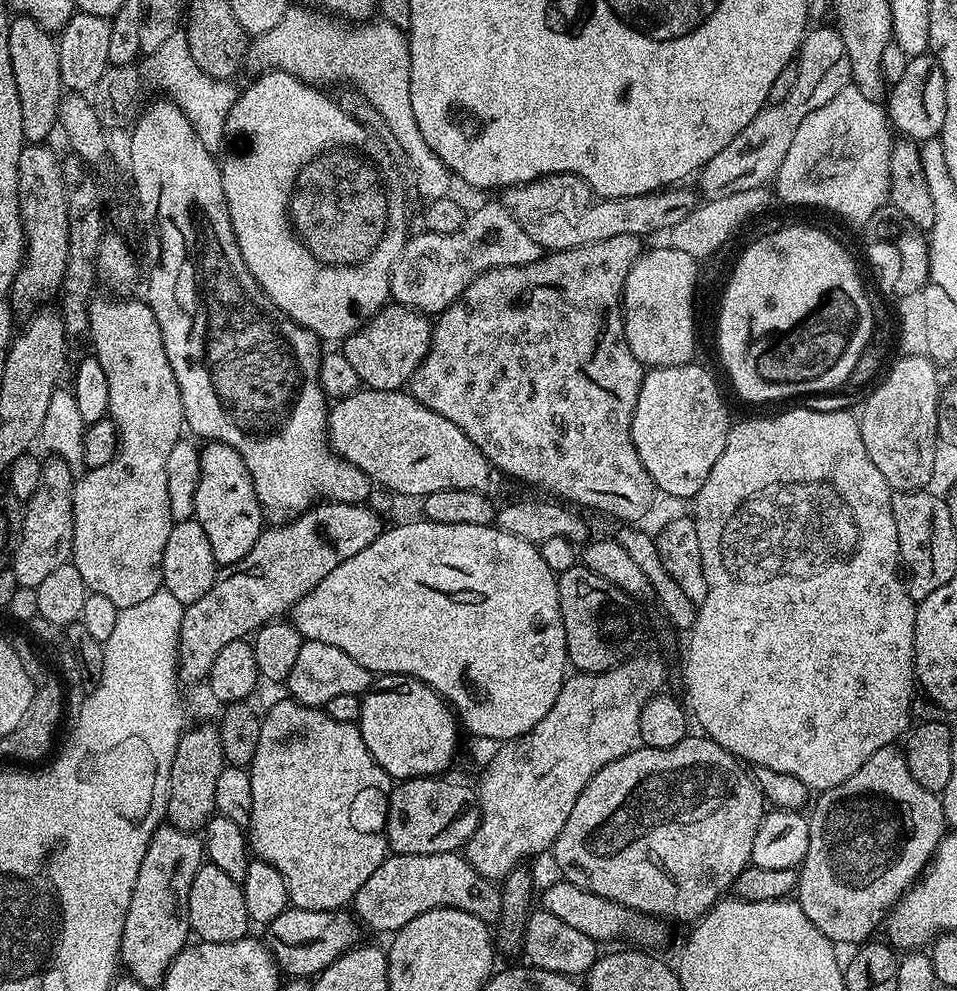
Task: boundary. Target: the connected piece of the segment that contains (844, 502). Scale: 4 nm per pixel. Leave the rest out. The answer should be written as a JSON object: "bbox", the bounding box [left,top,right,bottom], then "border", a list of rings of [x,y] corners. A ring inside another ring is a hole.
{"bbox":[684,408,917,793],"border":[[[792,408],[789,412],[764,416],[761,420],[740,420],[737,424],[735,421],[728,430],[726,450],[718,454],[718,462],[714,462],[710,478],[706,478],[702,490],[698,490],[694,497],[694,519],[698,546],[702,546],[705,586],[703,600],[696,610],[696,621],[686,636],[684,692],[688,695],[687,707],[693,717],[696,715],[699,731],[737,760],[756,768],[794,774],[794,778],[802,778],[808,789],[817,793],[846,782],[854,770],[862,770],[862,766],[866,766],[866,758],[871,758],[888,744],[896,744],[899,736],[901,739],[910,728],[912,688],[917,687],[914,667],[916,604],[902,579],[893,495],[893,488],[886,478],[882,478],[882,470],[878,470],[878,466],[870,462],[870,454],[866,454],[866,442],[862,442],[860,422],[855,415],[819,412],[816,408]]]}

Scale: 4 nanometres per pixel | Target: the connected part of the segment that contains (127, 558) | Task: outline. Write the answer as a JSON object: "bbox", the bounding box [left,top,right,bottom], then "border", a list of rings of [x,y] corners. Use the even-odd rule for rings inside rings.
{"bbox":[70,299,185,608],"border":[[[143,299],[99,300],[88,306],[91,351],[102,362],[106,378],[110,382],[110,406],[108,416],[120,432],[120,448],[116,457],[106,466],[89,468],[75,481],[72,490],[72,559],[70,563],[82,574],[82,582],[89,592],[110,598],[116,608],[129,608],[150,598],[164,582],[162,553],[166,551],[166,538],[170,538],[173,522],[170,518],[170,497],[166,491],[166,461],[170,450],[182,438],[185,431],[182,410],[182,390],[178,390],[178,378],[170,370],[170,358],[166,358],[166,346],[162,342],[162,330],[154,310]]]}

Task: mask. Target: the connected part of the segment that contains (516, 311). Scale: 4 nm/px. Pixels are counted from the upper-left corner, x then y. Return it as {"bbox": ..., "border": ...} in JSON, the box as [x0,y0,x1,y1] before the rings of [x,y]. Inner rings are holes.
{"bbox":[410,234,658,522],"border":[[[618,234],[618,238],[606,238],[602,242],[594,242],[581,248],[567,248],[564,252],[549,251],[541,255],[539,260],[522,264],[519,268],[492,268],[483,272],[459,300],[455,300],[445,312],[435,317],[432,347],[410,381],[410,395],[434,410],[434,414],[450,418],[450,422],[454,422],[454,426],[458,426],[458,430],[462,430],[462,434],[466,434],[466,438],[470,438],[470,442],[474,442],[474,446],[482,450],[482,454],[497,473],[505,472],[524,484],[533,484],[544,491],[541,493],[551,494],[561,501],[597,508],[598,511],[620,520],[616,522],[640,522],[651,510],[652,499],[658,496],[656,484],[650,478],[646,466],[642,466],[642,458],[638,458],[638,450],[634,450],[632,441],[632,415],[646,368],[638,362],[638,358],[634,358],[626,342],[622,311],[626,274],[630,274],[634,262],[641,254],[640,244],[642,240],[639,236]]]}

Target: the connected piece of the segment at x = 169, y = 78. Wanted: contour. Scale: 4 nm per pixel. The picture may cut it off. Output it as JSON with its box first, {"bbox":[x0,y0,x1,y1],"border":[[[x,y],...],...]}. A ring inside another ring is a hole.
{"bbox":[144,30,239,151],"border":[[[179,30],[172,34],[160,48],[149,53],[144,67],[147,79],[149,78],[165,92],[173,103],[186,113],[188,121],[194,126],[195,133],[201,138],[202,144],[208,151],[219,151],[226,138],[225,123],[239,96],[229,81],[214,79],[200,71],[190,53],[185,31]]]}

